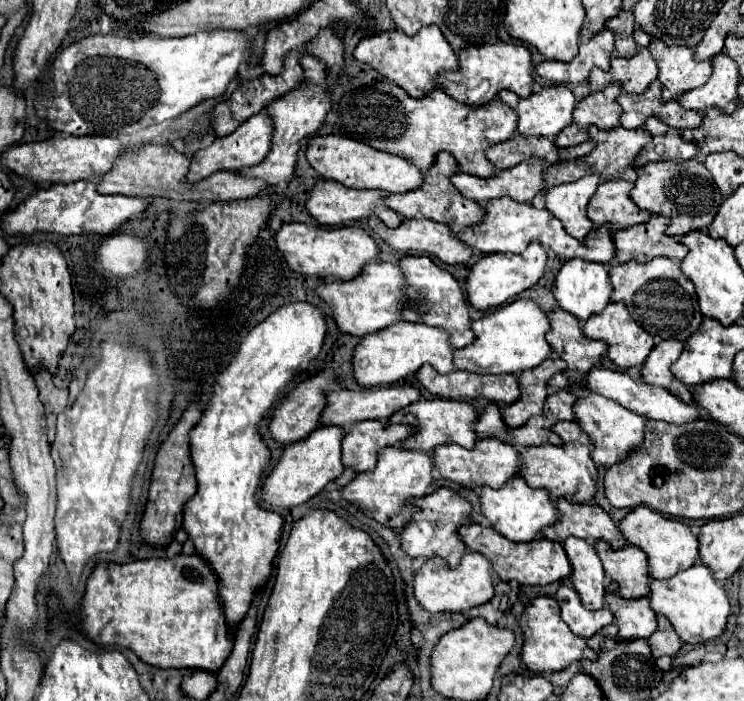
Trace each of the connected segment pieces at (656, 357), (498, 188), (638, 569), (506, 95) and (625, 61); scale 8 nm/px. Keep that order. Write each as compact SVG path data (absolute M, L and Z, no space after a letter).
M673 338L655 344L641 368L641 380L645 384L661 386L661 388L673 392L673 396L677 396L681 402L691 404L693 396L691 396L689 388L685 384L681 384L677 378L673 378L673 374L669 370L669 366L679 358L681 350L683 350L683 342L673 340Z
M531 158L513 168L495 172L489 178L477 178L457 172L451 176L451 182L461 194L465 194L465 198L479 204L501 196L509 196L517 202L529 204L543 190L543 170L545 162L541 162L539 158Z
M603 540L595 542L595 552L605 568L605 576L619 584L619 596L639 598L649 596L649 574L647 556L635 546L611 550Z
M549 86L533 92L529 98L519 98L517 94L505 90L497 94L499 100L503 100L507 106L511 106L517 114L517 132L523 136L543 136L549 140L555 140L557 134L573 122L573 108L575 108L575 98L569 88L565 86Z
M639 48L633 58L613 56L609 74L623 86L625 92L639 94L657 78L657 64L647 48Z

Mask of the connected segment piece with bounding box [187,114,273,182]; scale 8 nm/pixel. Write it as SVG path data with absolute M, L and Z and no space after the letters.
M257 114L257 116L251 116L247 122L243 122L235 132L231 132L229 136L223 136L223 138L217 138L211 146L207 146L205 150L199 150L195 152L193 160L191 160L191 168L189 168L189 174L187 174L187 182L199 182L207 176L211 176L213 172L219 172L219 170L231 170L231 172L237 172L241 168L249 168L249 166L255 166L259 164L269 148L271 148L271 132L273 132L273 122L269 120L269 116L265 114Z

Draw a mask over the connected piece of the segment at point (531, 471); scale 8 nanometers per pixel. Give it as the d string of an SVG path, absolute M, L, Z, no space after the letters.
M561 422L553 426L553 432L557 432L563 440L561 446L537 446L537 448L525 448L521 450L521 476L529 486L543 488L549 492L553 500L565 498L573 500L577 504L589 502L595 496L595 480L597 480L597 466L591 460L591 440L581 432L577 422Z

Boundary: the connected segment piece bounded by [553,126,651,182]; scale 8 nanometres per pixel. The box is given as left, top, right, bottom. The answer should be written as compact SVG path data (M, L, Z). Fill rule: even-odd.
M589 126L589 138L595 142L595 148L591 154L569 160L569 162L557 162L553 168L557 168L559 174L559 182L573 182L581 176L587 176L589 172L601 172L601 180L629 180L633 182L635 176L635 166L633 166L633 158L641 152L641 148L651 140L651 134L643 132L643 130L627 130L627 128L613 128L613 130L597 130L593 126Z

